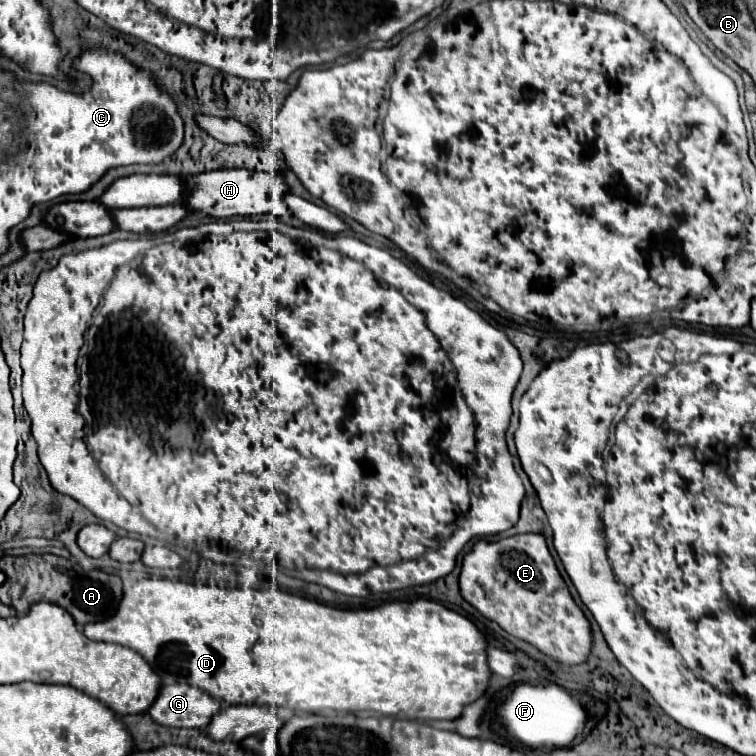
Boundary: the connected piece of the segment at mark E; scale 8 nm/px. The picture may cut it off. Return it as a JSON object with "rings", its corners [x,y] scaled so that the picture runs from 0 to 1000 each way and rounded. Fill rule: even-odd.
{"rings":[[[685,706],[675,712],[664,712],[656,717],[635,714],[627,720],[624,730],[619,730],[611,741],[608,757],[608,783],[611,791],[624,799],[640,817],[656,823],[664,833],[704,852],[717,865],[733,870],[743,878],[772,878],[783,860],[783,828],[772,810],[759,796],[749,770],[743,767],[733,738],[722,722],[722,712],[717,706]]]}

